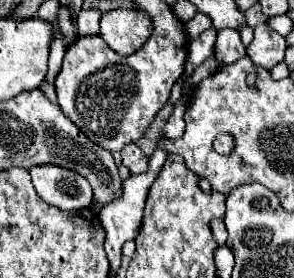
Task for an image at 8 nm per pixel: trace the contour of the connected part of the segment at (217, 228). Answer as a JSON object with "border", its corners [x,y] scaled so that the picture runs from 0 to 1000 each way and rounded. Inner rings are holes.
{"border":[[[728,788],[728,795],[714,802],[714,824],[721,824],[721,845],[728,845],[735,874],[741,874],[741,881],[762,881],[762,874],[769,874],[769,853],[776,853],[769,817],[762,817],[762,795],[755,795],[755,788]]]}

